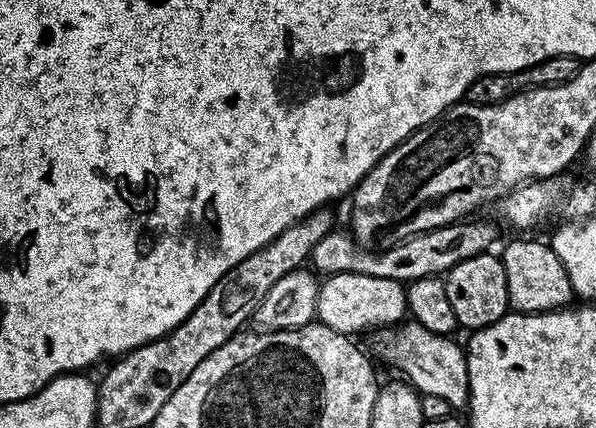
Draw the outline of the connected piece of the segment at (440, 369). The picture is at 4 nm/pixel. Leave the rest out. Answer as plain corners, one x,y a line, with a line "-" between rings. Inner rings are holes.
415,322
382,328
373,331
371,336
371,351
376,351
390,365
398,368
399,375
421,396
434,394
437,398
450,402
454,410
467,409
470,398
470,374
468,354
463,343
455,344
452,336
439,336
426,330
426,326

